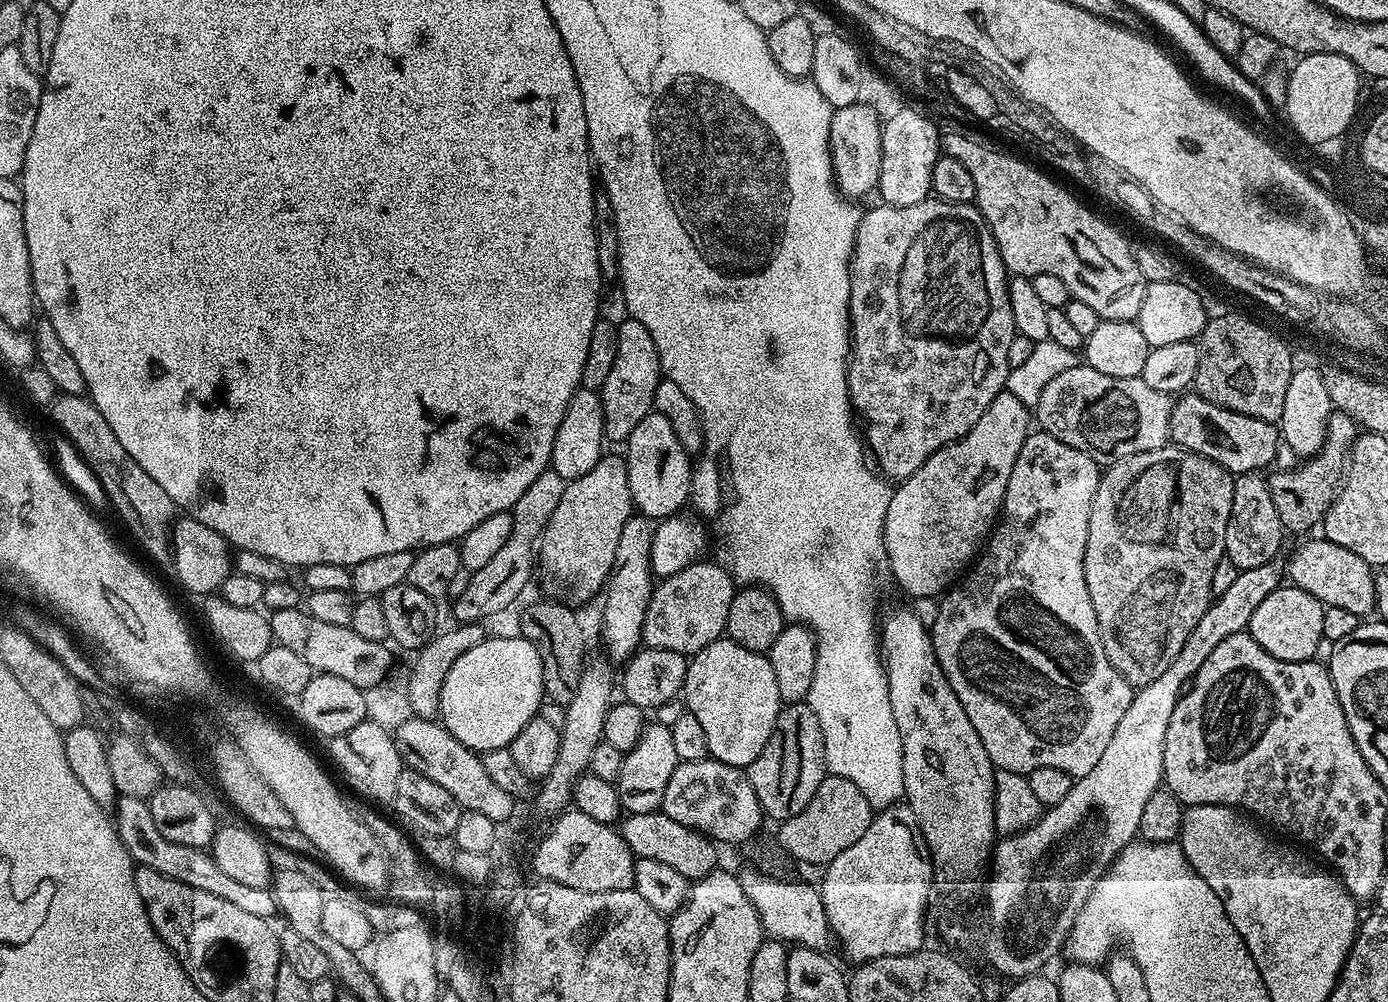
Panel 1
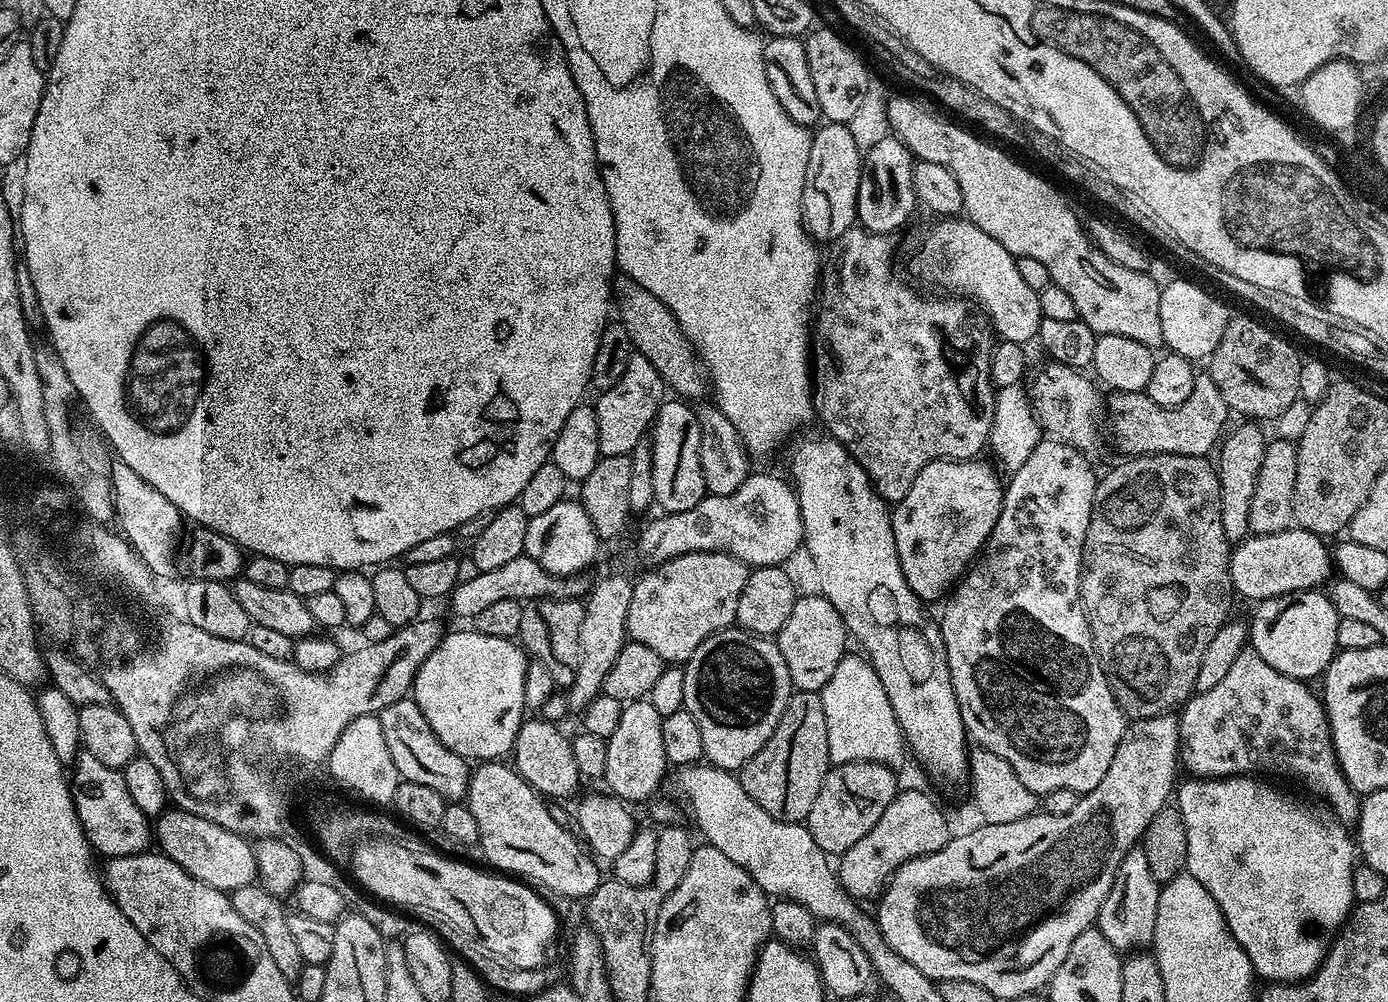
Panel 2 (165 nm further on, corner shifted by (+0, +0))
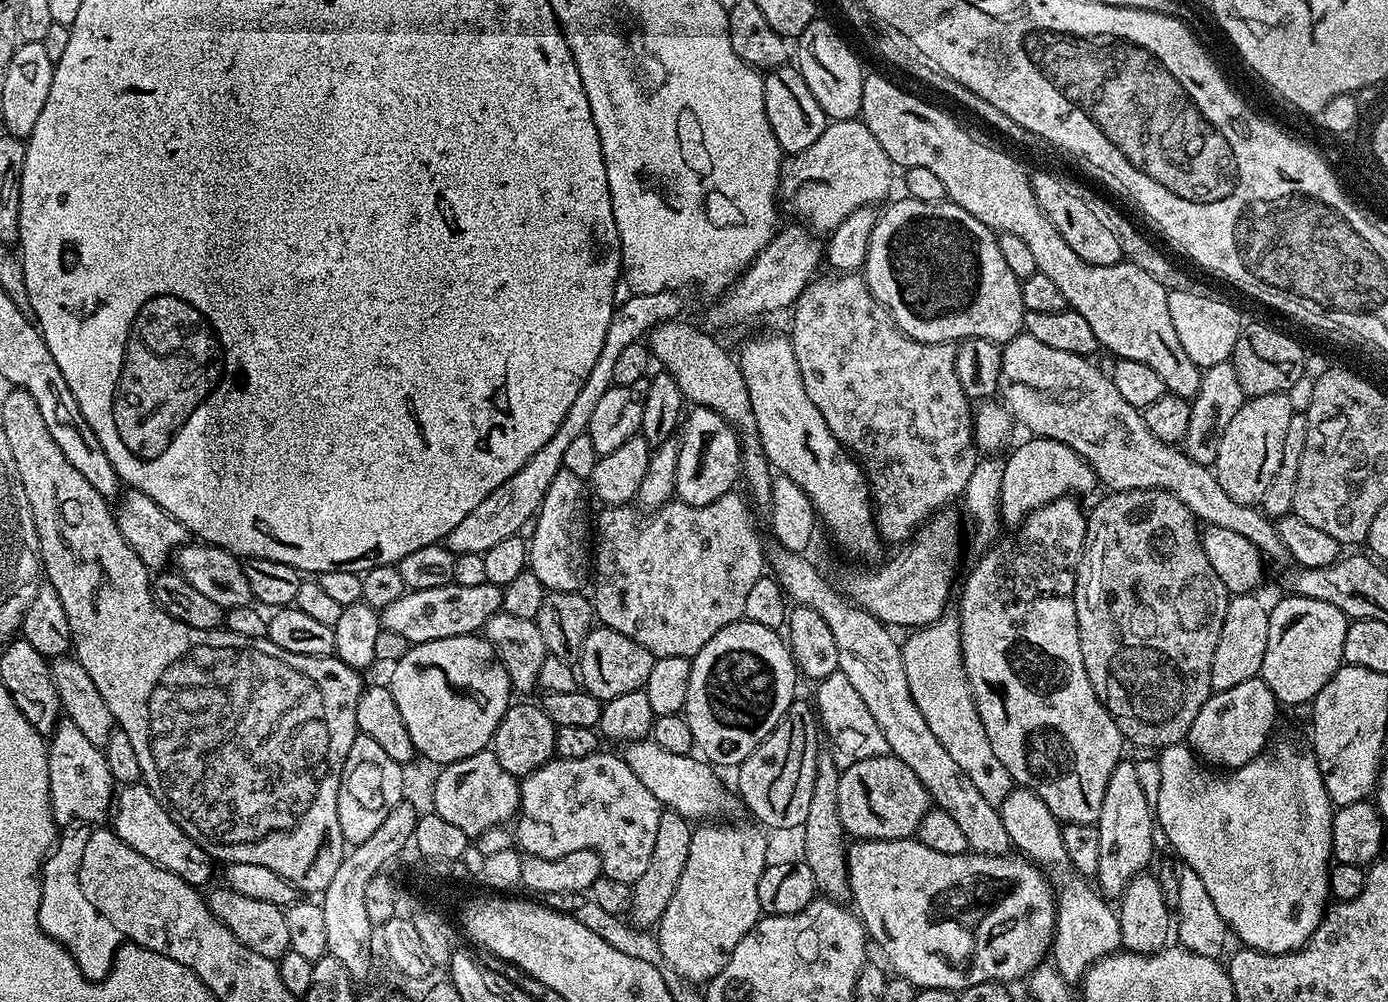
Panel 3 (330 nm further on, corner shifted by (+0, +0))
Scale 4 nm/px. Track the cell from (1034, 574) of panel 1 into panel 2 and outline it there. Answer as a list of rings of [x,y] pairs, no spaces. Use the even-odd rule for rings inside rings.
[[[1044,438],[1038,446],[1034,446],[1034,454],[1026,458],[1023,466],[1011,473],[1004,490],[1004,505],[998,514],[998,522],[984,543],[978,559],[965,571],[962,579],[951,589],[950,595],[943,601],[944,613],[938,616],[942,642],[946,646],[946,658],[950,666],[950,678],[954,686],[954,694],[962,710],[962,722],[969,737],[979,747],[998,754],[998,758],[1006,758],[1010,766],[1014,766],[1014,774],[1018,774],[1026,790],[1043,798],[1054,790],[1074,790],[1081,794],[1094,790],[1106,770],[1110,770],[1110,762],[1114,758],[1114,750],[1118,750],[1118,742],[1126,727],[1124,711],[1112,693],[1112,685],[1100,662],[1100,655],[1092,641],[1092,631],[1084,613],[1084,604],[1080,600],[1080,567],[1084,564],[1084,543],[1086,530],[1092,517],[1092,495],[1096,493],[1098,472],[1092,469],[1085,453],[1073,444],[1064,440]]]

